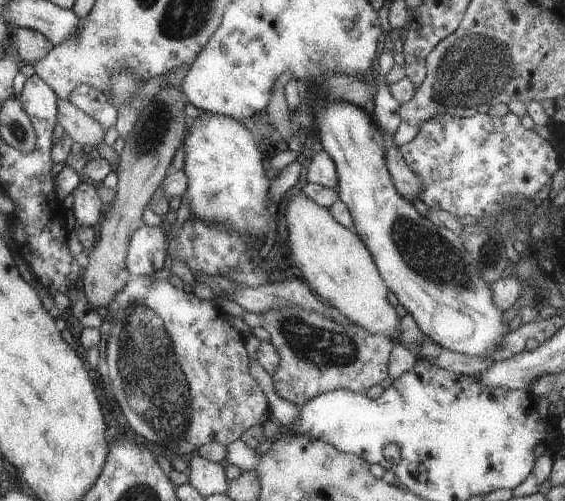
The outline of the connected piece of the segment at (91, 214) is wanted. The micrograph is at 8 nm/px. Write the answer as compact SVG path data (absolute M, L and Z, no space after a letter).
M79 183L75 190L72 211L77 220L77 225L92 227L99 222L104 202L98 190L87 183Z

